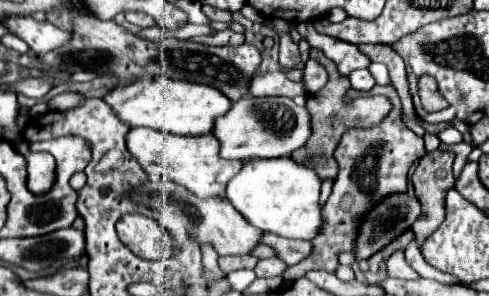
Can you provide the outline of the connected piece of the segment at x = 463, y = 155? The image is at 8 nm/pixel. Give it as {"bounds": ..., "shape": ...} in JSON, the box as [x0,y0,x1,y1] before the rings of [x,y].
{"bounds":[439,143,473,173],"shape":[[[441,143],[439,148],[442,151],[451,151],[457,155],[457,157],[455,157],[455,173],[461,173],[461,165],[467,163],[467,155],[469,155],[471,149],[473,149],[469,143],[457,143],[454,145]]]}

